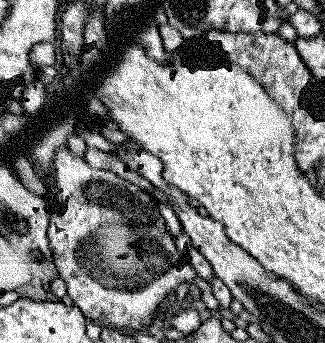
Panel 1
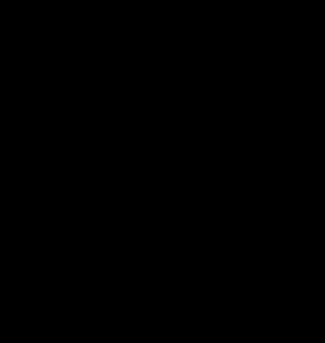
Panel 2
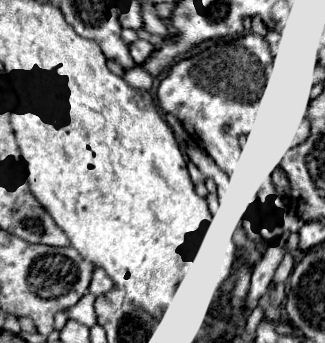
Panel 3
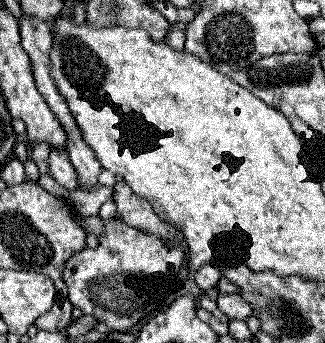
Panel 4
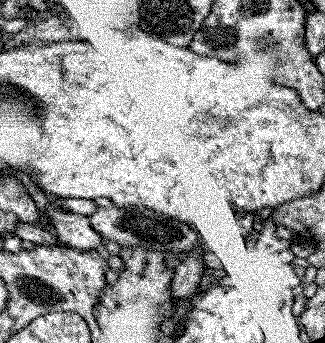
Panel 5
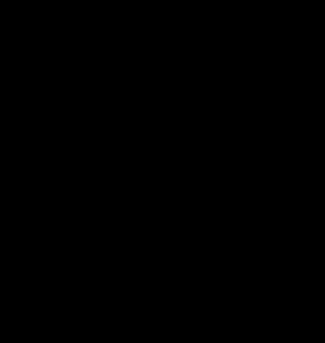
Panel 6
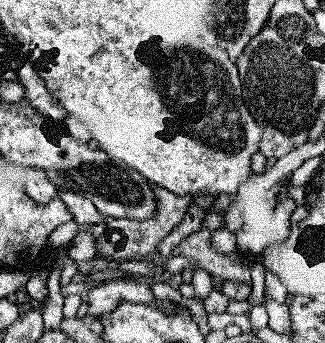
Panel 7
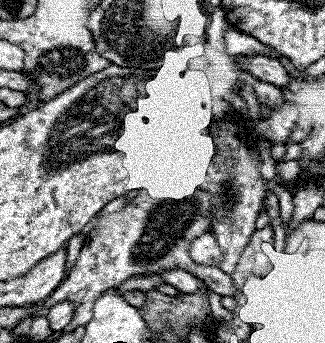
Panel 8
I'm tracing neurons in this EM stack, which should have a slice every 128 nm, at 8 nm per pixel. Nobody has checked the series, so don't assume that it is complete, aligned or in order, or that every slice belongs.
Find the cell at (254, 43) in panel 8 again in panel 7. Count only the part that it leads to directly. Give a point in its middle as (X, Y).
(300, 178)

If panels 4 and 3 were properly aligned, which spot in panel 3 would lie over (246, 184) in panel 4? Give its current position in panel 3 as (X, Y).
(87, 139)

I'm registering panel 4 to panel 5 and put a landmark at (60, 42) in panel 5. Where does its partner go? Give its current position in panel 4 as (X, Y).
(142, 19)

